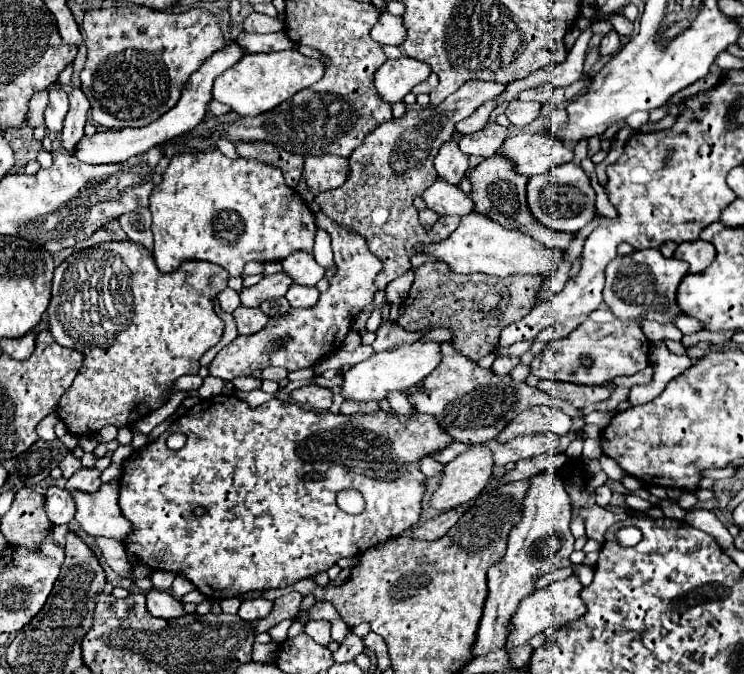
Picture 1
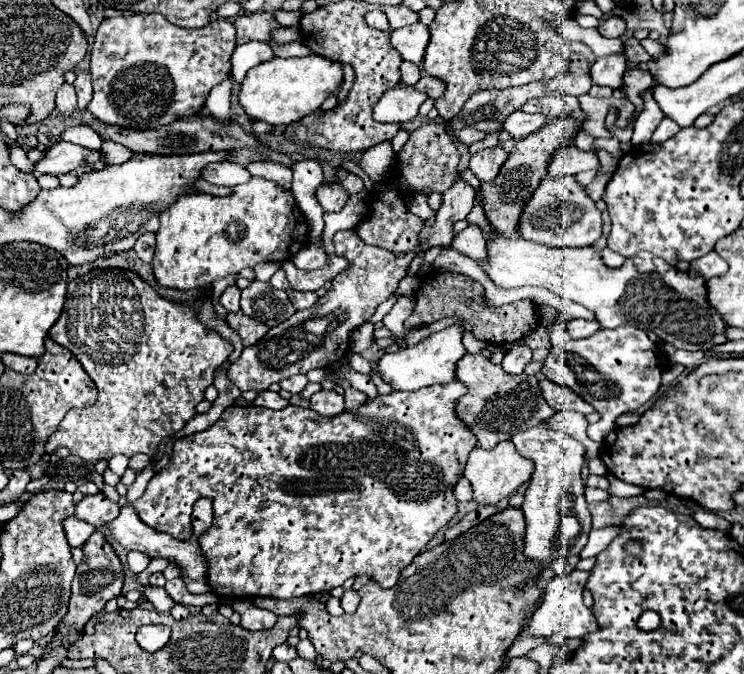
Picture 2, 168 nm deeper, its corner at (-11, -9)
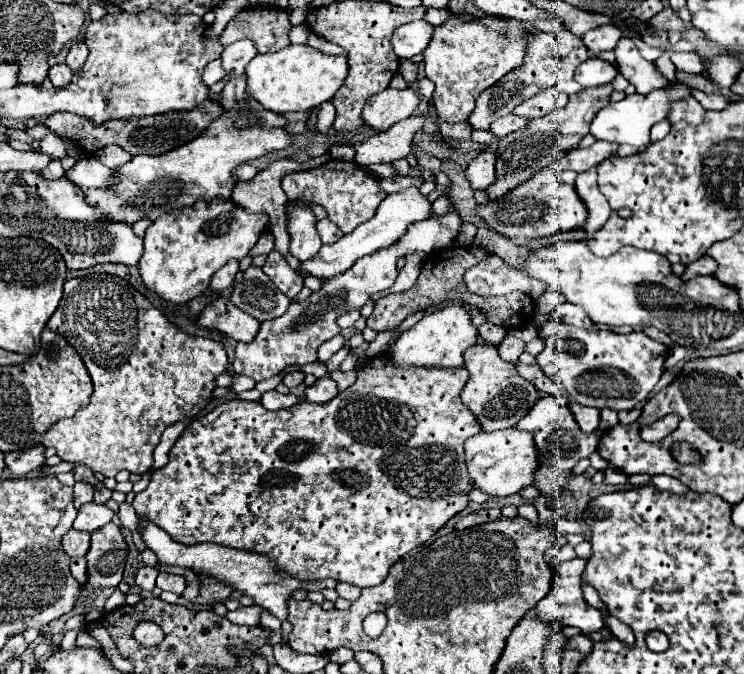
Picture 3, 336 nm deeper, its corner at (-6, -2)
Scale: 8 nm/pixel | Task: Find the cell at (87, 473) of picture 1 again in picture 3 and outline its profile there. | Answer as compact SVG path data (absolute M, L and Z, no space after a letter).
M92 501L90 505L82 505L82 509L78 509L78 517L76 517L72 527L80 529L80 531L96 531L102 525L110 523L112 517L114 517L112 509Z

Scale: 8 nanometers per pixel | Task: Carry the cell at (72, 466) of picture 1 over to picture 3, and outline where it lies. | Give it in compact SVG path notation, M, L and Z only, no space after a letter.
M84 481L76 483L76 485L74 485L74 505L76 505L76 509L78 509L80 505L92 501L92 495L94 495L94 487L92 487L90 483L84 483Z

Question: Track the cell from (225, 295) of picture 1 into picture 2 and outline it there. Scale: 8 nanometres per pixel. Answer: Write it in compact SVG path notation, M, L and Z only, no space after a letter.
M227 286L225 292L219 296L219 302L221 302L221 306L223 306L225 310L237 312L237 310L241 310L239 298L241 298L241 290L239 290L237 286Z

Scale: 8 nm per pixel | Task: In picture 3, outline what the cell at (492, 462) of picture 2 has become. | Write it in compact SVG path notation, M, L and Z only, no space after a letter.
M514 427L502 429L502 431L492 431L492 433L480 431L478 435L470 437L464 443L464 461L466 461L470 479L474 481L476 489L480 489L482 493L488 493L492 497L514 495L522 487L532 485L534 471L538 467L538 461L534 455L536 455L536 449L534 449L532 435L526 431L518 431Z

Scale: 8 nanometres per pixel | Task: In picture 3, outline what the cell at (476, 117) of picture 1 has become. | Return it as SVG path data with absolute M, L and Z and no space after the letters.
M440 121L440 133L444 137L448 137L450 141L464 141L464 139L470 139L472 137L472 131L474 127L464 121L464 123L454 123L454 125L448 125L448 123L442 123Z

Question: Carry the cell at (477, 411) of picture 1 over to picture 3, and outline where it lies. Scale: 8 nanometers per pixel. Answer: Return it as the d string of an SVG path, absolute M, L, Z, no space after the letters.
M474 345L466 349L464 367L470 373L470 379L462 391L462 403L478 417L482 431L498 431L514 427L540 399L538 389L516 371L514 363L502 361L496 347Z

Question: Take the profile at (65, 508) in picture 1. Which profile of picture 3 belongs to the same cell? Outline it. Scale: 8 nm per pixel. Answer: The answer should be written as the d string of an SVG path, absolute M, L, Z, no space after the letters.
M70 529L62 537L62 547L70 557L84 557L90 547L90 533L78 533L76 529Z

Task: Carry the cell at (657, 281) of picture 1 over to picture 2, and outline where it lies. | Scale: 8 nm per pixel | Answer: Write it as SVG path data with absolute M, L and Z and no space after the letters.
M501 234L491 238L487 254L489 256L481 266L499 288L547 288L561 298L591 310L603 328L617 328L625 324L641 326L655 332L659 340L681 350L707 352L713 346L727 342L727 322L713 306L709 306L705 278L691 278L661 258L635 254L625 258L621 268L609 268L601 260L601 252L593 246L549 248L523 238L505 238Z

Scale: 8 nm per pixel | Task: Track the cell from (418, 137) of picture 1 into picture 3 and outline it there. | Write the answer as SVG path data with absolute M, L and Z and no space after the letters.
M530 33L526 65L522 65L516 71L510 71L506 77L502 77L502 81L494 83L490 89L482 91L478 95L474 111L468 117L468 123L474 129L488 131L492 121L496 121L498 117L510 115L518 103L526 101L528 97L536 95L542 89L558 85L560 81L574 79L574 69L586 59L588 59L586 45L582 45L582 39L578 39L572 33Z

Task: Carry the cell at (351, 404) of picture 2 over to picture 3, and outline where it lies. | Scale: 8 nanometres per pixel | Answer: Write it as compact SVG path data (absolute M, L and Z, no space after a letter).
M334 371L330 377L338 383L338 389L340 389L340 391L344 391L344 389L348 389L348 387L356 381L356 371L348 371L348 373Z

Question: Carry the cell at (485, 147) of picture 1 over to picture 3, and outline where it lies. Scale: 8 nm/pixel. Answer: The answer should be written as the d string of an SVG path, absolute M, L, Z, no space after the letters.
M478 153L470 165L466 167L466 177L472 185L472 189L486 189L488 185L494 183L494 153Z

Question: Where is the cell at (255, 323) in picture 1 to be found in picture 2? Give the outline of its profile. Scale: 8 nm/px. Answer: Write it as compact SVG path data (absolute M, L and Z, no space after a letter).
M241 310L239 312L227 312L225 316L227 324L241 336L241 342L243 346L253 346L257 340L261 340L265 334L267 334L267 326L259 320L253 320L251 316L243 314Z

